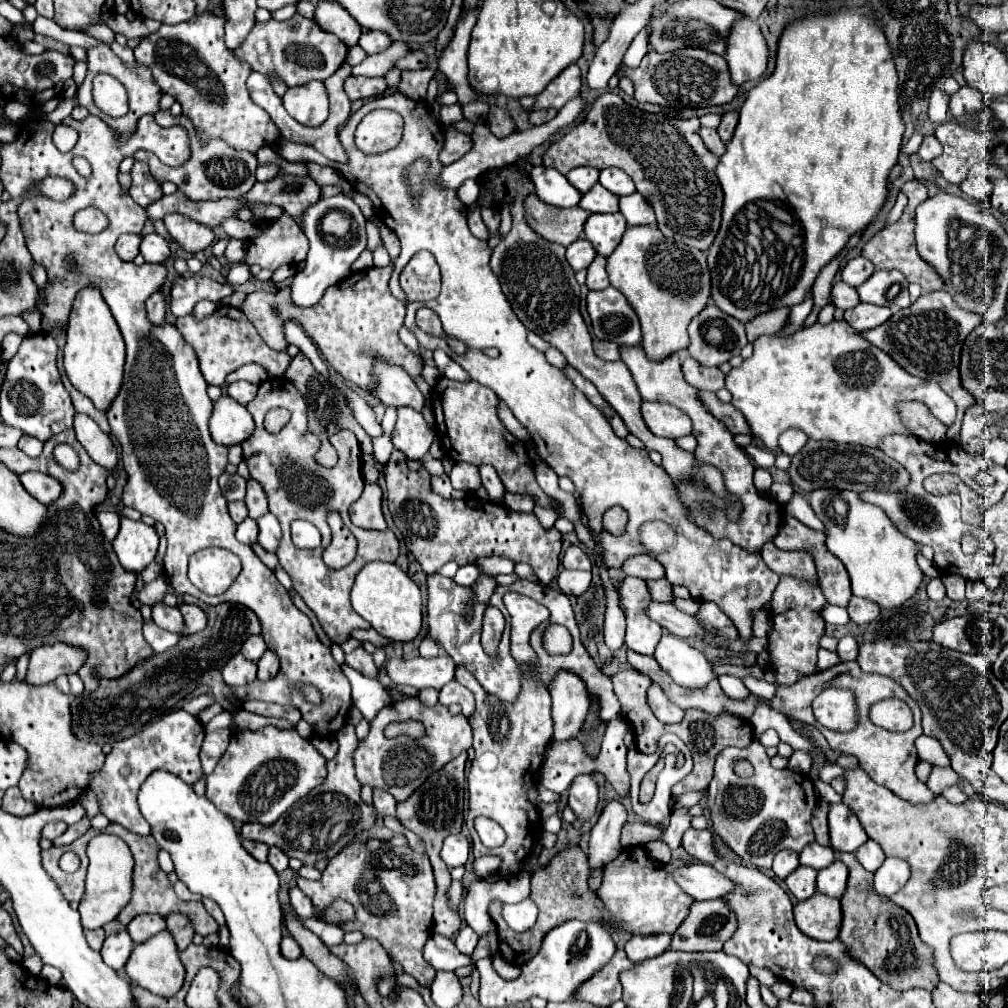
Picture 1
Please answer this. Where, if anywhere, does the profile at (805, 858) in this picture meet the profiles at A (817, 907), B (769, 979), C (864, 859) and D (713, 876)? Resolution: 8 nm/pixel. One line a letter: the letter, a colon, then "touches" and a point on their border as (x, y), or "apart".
A: apart
B: apart
C: apart
D: apart

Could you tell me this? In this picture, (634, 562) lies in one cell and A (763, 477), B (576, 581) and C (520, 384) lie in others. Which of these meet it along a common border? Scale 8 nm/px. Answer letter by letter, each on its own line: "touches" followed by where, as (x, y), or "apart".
A: apart
B: apart
C: touches (648, 555)

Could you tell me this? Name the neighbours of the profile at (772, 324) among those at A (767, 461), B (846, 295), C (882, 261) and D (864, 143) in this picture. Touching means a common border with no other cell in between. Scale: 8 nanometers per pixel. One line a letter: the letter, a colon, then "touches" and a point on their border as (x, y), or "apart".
A: apart
B: apart
C: apart
D: touches (767, 311)

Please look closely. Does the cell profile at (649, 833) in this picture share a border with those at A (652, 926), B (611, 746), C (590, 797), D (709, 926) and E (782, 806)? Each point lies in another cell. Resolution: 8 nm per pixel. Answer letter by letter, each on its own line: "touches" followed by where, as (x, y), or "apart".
A: touches (632, 845)
B: apart
C: apart
D: apart
E: apart

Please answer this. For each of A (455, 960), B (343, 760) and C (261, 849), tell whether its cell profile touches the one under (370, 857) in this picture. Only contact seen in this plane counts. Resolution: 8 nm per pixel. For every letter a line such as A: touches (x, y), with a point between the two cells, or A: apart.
A: touches (423, 955)
B: touches (310, 878)
C: apart

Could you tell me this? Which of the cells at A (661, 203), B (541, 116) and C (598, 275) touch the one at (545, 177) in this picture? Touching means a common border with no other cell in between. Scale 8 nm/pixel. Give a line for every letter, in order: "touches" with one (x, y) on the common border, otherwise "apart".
A: touches (554, 169)
B: apart
C: apart

